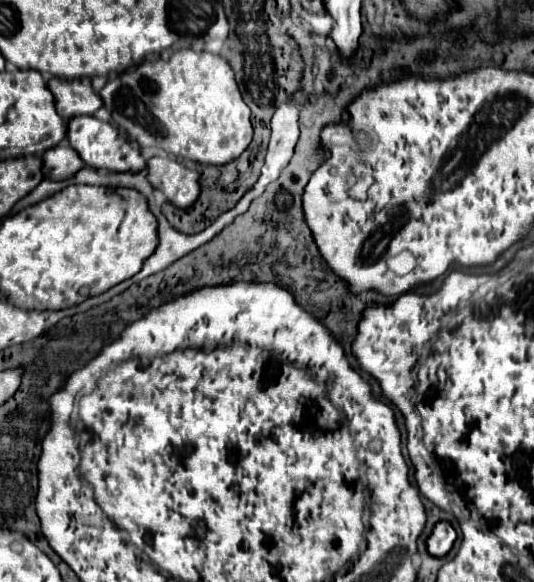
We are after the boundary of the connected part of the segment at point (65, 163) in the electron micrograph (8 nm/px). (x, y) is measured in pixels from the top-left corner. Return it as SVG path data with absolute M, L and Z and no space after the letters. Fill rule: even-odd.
M56 146L44 154L46 178L66 180L66 178L72 178L82 166L84 166L84 160L70 146Z

